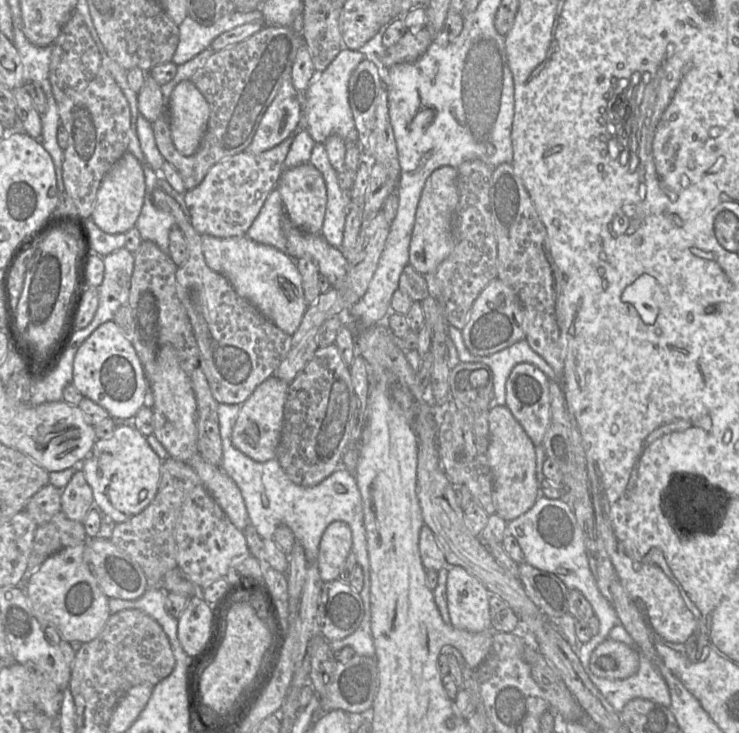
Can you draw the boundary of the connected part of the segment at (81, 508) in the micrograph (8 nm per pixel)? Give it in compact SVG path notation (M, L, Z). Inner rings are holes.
M77 470L61 491L61 511L73 521L82 522L94 507L92 489L82 470Z

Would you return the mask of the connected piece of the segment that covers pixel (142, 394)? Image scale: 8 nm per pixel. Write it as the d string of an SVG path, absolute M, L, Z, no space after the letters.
M113 320L97 327L77 350L72 384L84 397L106 409L112 418L135 417L143 406L153 406L145 369L132 343Z

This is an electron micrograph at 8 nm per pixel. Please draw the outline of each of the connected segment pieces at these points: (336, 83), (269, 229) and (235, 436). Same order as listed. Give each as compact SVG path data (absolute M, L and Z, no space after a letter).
M343 49L323 72L317 74L303 94L302 126L290 146L284 169L309 163L314 144L324 144L331 135L339 135L345 143L358 143L358 132L349 103L349 80L363 59L365 55L362 51Z
M275 187L246 232L246 236L257 243L286 252L286 239L282 232L282 222L285 216L287 215L282 198Z
M272 375L257 386L250 397L241 405L232 430L231 441L236 449L256 462L264 463L276 458L289 384Z

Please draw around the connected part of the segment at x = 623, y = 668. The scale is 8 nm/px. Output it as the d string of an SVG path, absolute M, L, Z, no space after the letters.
M606 638L592 652L590 669L598 677L625 679L635 674L639 655L628 645Z

